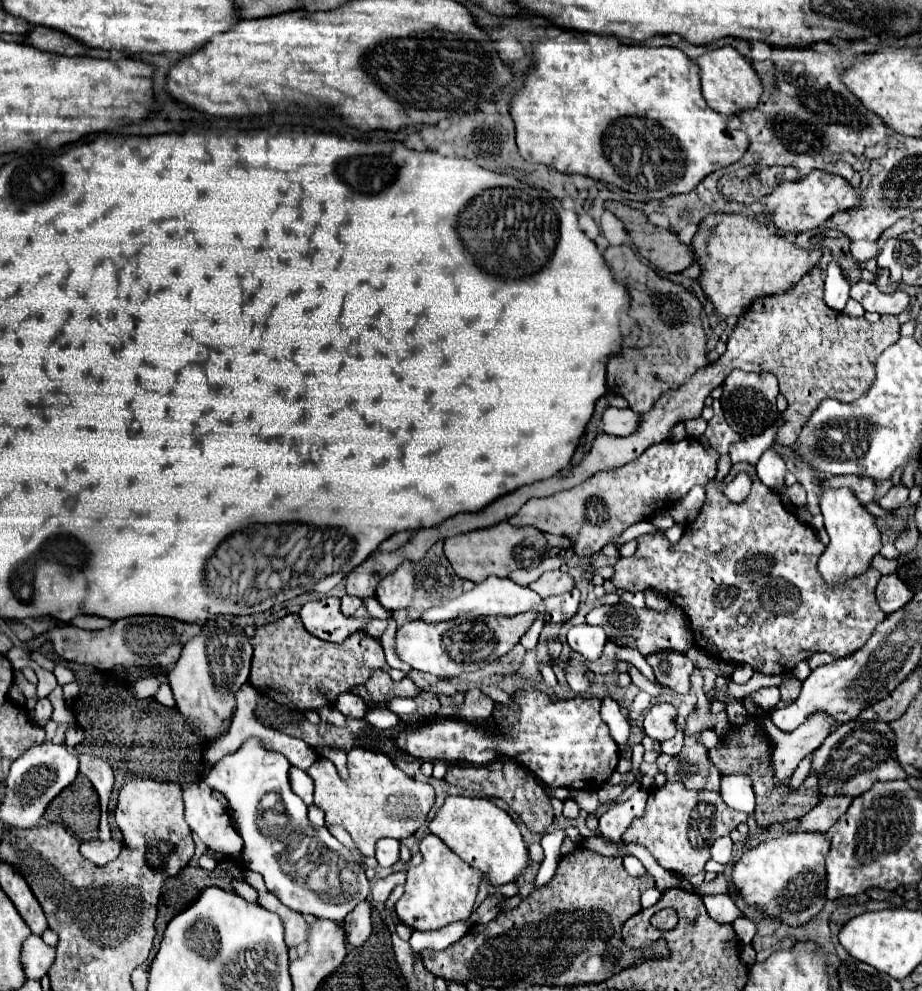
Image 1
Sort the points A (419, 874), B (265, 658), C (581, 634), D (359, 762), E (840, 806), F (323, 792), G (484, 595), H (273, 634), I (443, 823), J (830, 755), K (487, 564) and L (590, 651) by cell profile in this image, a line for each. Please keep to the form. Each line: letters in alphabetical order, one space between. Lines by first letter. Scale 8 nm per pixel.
A
B H
C L
D F
E
G
I
J
K

